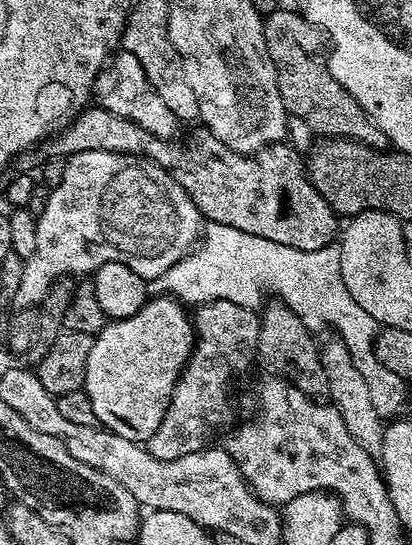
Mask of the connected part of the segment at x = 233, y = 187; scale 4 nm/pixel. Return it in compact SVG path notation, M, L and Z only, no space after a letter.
M88 106L66 128L42 141L41 149L43 148L44 157L66 158L81 154L85 150L109 150L124 152L130 156L144 156L145 159L160 164L171 174L171 177L183 187L185 194L193 198L204 221L238 228L248 223L247 215L251 212L249 231L257 234L257 238L269 238L269 242L281 242L281 246L293 246L302 252L321 250L336 239L341 228L337 213L331 208L328 200L321 198L321 194L307 176L304 157L301 152L299 156L297 149L290 148L290 143L269 144L255 152L234 152L213 133L199 132L193 133L184 144L178 144L178 139L154 136L149 134L149 130L137 126L137 122L129 122L127 118L117 118L117 114L109 114L109 110L98 106Z

